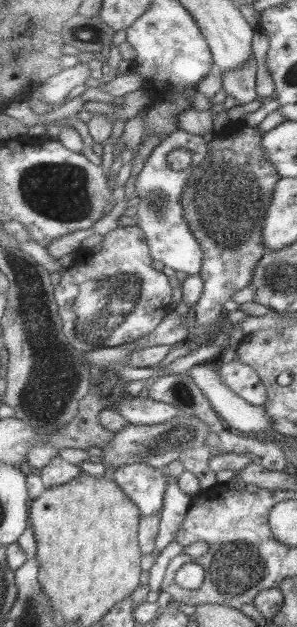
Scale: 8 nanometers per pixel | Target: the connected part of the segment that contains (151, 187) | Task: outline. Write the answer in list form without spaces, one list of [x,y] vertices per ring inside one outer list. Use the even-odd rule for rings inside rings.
[[[178,129],[168,138],[159,141],[148,156],[141,172],[137,176],[134,197],[128,200],[127,208],[137,207],[137,226],[146,235],[146,243],[150,247],[150,255],[154,260],[162,261],[166,267],[175,271],[184,271],[188,275],[201,272],[203,264],[203,249],[190,231],[188,222],[184,220],[184,207],[181,203],[188,178],[194,168],[198,168],[205,154],[203,137]],[[186,148],[192,151],[192,163],[182,171],[174,171],[167,162],[167,155],[173,149]]]

